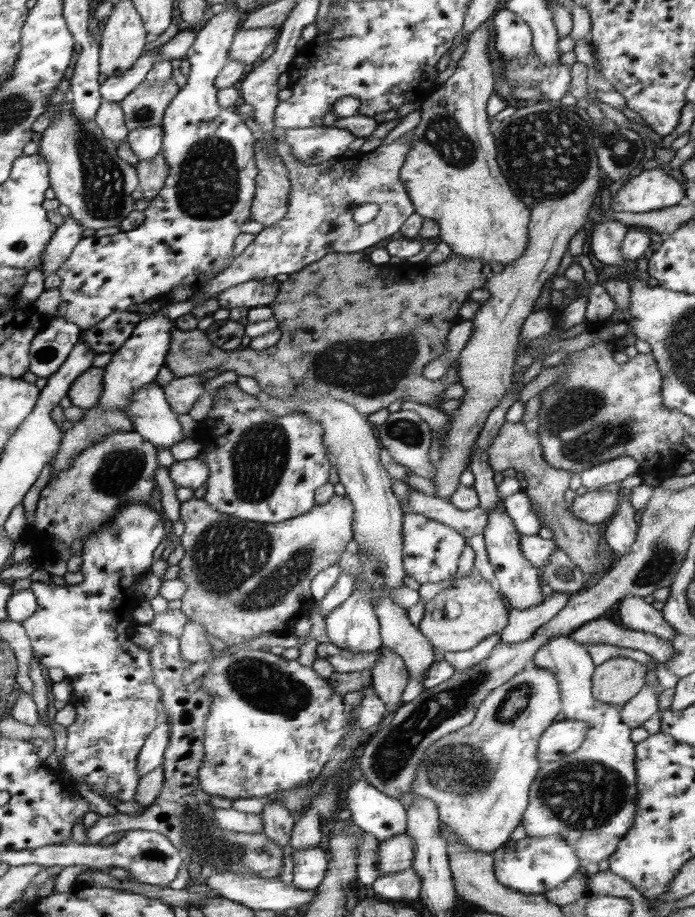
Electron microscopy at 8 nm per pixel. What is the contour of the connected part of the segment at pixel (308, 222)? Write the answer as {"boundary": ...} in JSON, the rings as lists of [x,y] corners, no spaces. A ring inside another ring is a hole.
{"boundary":[[[406,133],[388,145],[379,145],[373,152],[358,151],[354,156],[342,155],[338,159],[311,165],[296,160],[290,147],[282,138],[276,142],[278,157],[285,162],[292,184],[285,218],[264,227],[240,256],[186,301],[165,301],[156,313],[164,313],[170,320],[176,320],[227,288],[259,283],[261,279],[274,278],[278,274],[294,275],[310,263],[333,253],[367,252],[380,240],[400,231],[405,220],[416,212],[400,175],[406,155],[413,147],[412,133]],[[362,204],[378,204],[378,214],[365,224],[359,224],[352,217],[354,210]]]}

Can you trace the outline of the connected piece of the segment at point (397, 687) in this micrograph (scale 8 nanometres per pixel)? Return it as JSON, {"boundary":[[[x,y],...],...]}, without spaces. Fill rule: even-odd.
{"boundary":[[[382,647],[377,663],[371,668],[371,685],[392,712],[402,705],[407,684],[409,671],[403,658]]]}

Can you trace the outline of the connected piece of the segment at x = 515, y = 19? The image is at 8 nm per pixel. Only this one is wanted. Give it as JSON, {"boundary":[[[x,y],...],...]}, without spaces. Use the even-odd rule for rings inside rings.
{"boundary":[[[509,9],[498,10],[490,23],[494,24],[494,32],[497,32],[494,48],[498,56],[525,63],[529,54],[534,53],[531,28],[520,16]]]}

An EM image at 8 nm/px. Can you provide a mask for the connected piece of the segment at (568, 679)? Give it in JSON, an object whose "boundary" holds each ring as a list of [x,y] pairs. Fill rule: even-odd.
{"boundary":[[[554,636],[546,641],[536,651],[531,664],[541,666],[553,672],[558,679],[562,695],[562,712],[560,718],[579,720],[587,724],[585,741],[570,755],[549,765],[542,765],[529,790],[529,805],[525,810],[521,822],[526,833],[531,838],[542,836],[558,836],[566,840],[580,860],[581,865],[598,863],[610,858],[624,835],[630,830],[635,813],[635,800],[637,799],[636,773],[634,766],[635,742],[630,740],[632,728],[622,722],[620,707],[610,706],[598,702],[591,689],[591,678],[596,670],[592,657],[586,645],[580,644],[567,636]]]}

